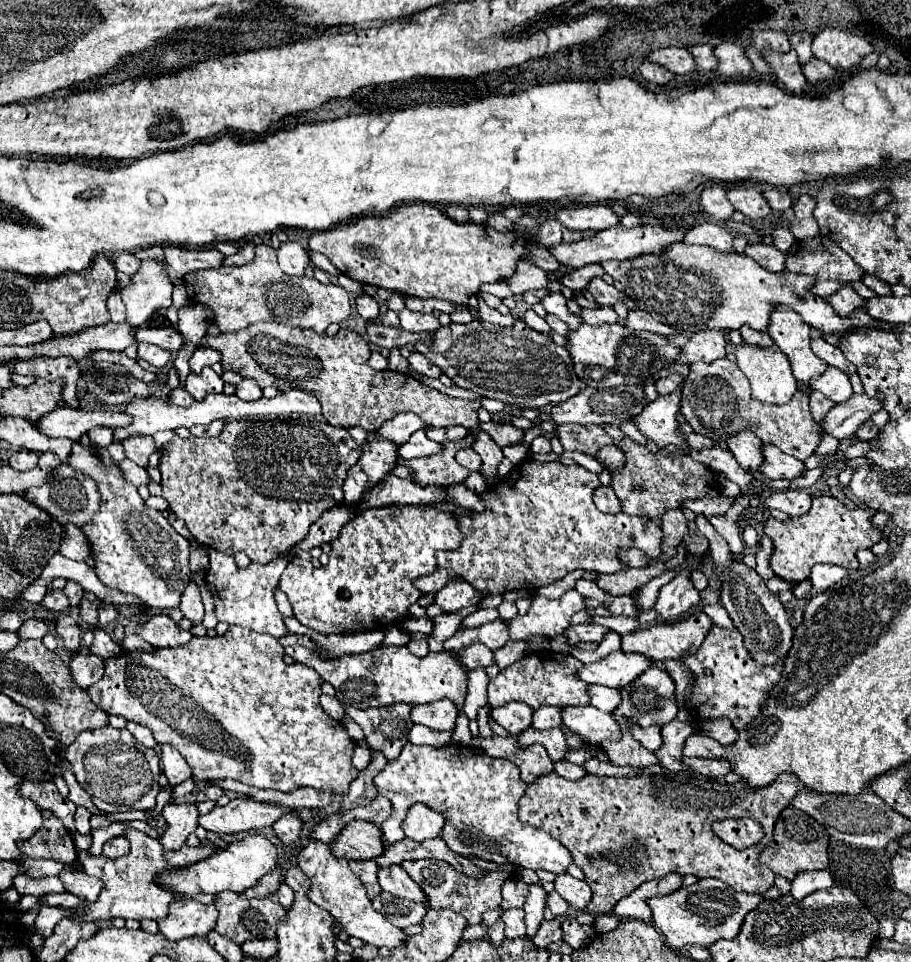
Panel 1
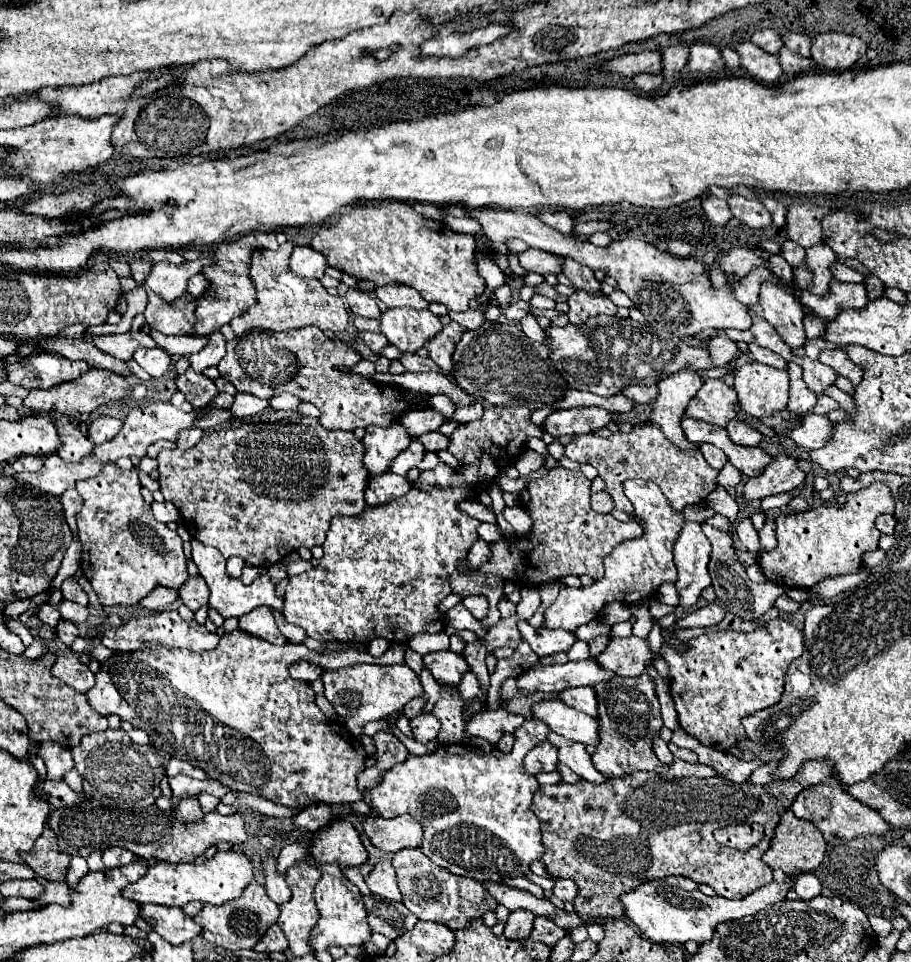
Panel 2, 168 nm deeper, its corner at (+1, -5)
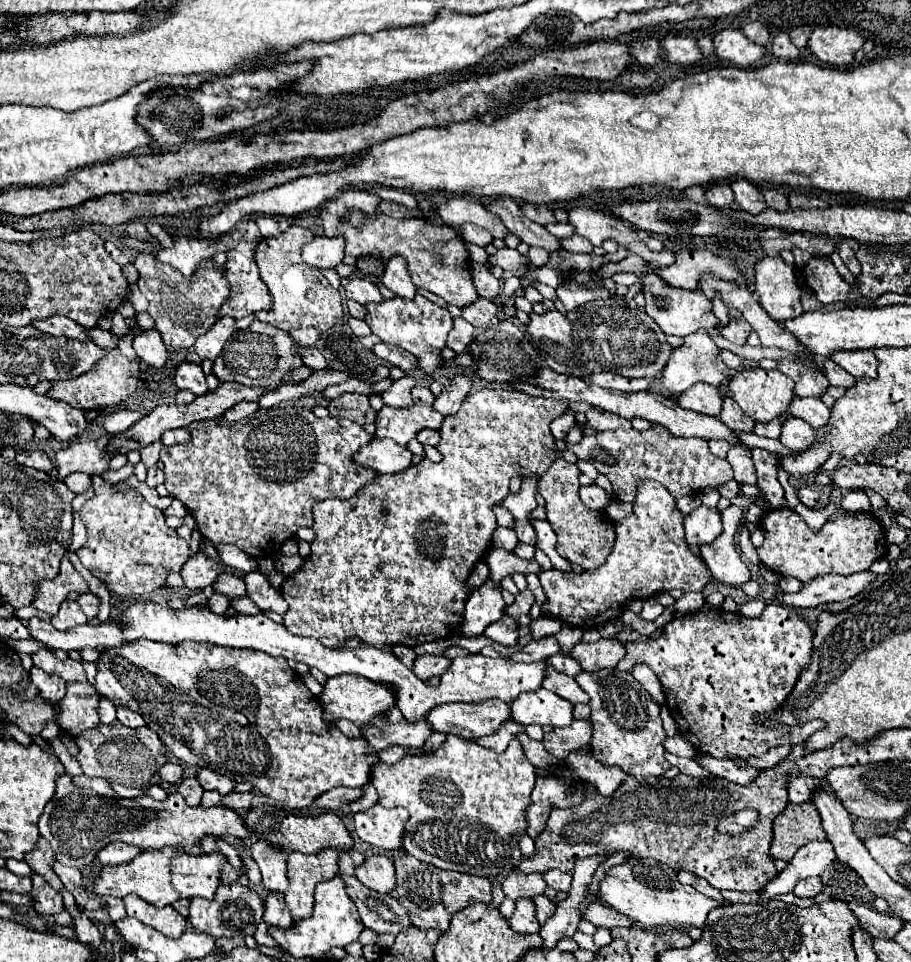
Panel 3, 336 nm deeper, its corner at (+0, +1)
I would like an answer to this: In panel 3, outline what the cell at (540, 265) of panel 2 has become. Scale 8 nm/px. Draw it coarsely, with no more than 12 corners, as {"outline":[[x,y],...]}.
{"outline":[[499,249],[489,257],[507,273],[519,273],[531,261],[517,249]]}

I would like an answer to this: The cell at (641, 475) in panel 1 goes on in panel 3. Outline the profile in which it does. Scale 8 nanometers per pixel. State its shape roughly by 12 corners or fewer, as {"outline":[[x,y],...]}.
{"outline":[[617,429],[567,445],[617,501],[641,479],[693,497],[733,479],[705,439]]}

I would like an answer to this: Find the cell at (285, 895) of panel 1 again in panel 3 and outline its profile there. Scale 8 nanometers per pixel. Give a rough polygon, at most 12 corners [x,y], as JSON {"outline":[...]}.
{"outline":[[267,841],[251,845],[265,889],[289,887],[285,849]]}

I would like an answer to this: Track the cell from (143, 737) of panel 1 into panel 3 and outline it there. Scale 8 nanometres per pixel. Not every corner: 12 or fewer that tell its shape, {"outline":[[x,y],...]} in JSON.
{"outline":[[117,707],[117,719],[131,729],[145,725],[139,713]]}

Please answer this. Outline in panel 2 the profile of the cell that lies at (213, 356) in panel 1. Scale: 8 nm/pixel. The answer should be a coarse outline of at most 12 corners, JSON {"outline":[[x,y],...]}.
{"outline":[[220,331],[208,337],[202,351],[190,355],[194,371],[218,365],[226,353]]}

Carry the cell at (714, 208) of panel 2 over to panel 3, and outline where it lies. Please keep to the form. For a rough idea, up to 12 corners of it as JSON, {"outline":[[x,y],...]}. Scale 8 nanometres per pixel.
{"outline":[[727,183],[705,191],[705,199],[715,209],[729,209],[733,191]]}

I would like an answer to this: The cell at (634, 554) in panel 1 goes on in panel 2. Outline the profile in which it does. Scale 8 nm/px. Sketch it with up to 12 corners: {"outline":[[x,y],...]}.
{"outline":[[652,481],[624,493],[644,535],[604,559],[600,581],[560,587],[548,629],[576,631],[608,603],[650,599],[676,583],[684,515]]}

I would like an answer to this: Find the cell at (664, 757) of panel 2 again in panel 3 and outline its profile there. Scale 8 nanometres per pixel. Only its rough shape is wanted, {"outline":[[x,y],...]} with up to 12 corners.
{"outline":[[665,751],[667,759],[681,773],[709,777],[695,759],[681,759]]}

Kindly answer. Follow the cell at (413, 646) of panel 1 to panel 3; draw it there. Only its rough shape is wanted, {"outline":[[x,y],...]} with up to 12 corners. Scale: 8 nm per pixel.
{"outline":[[395,645],[393,653],[409,669],[417,659],[413,647]]}

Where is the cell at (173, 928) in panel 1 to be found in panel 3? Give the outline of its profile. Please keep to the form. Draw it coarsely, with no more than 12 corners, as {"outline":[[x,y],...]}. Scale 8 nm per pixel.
{"outline":[[137,895],[125,897],[129,917],[181,937],[187,919],[171,905],[157,909]]}

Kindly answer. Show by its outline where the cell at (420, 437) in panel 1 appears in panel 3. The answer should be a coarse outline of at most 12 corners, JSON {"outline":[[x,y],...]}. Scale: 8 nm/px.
{"outline":[[373,439],[359,465],[391,475],[411,465],[413,453],[395,441]]}

